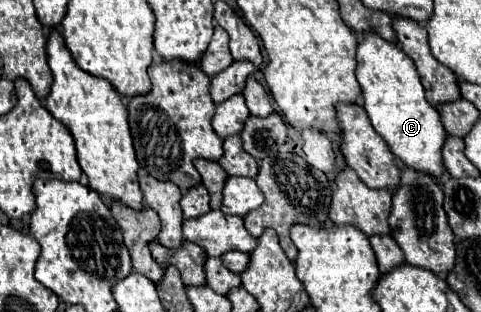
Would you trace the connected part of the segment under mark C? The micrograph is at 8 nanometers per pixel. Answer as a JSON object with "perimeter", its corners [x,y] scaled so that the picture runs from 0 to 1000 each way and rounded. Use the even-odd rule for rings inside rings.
{"perimeter":[[[769,99],[748,106],[740,196],[740,253],[748,266],[757,349],[773,407],[794,433],[811,484],[836,522],[877,542],[911,574],[923,548],[915,478],[927,446],[927,413],[919,407],[911,356],[886,330],[881,279],[873,266],[869,228],[861,221],[861,196],[852,196],[852,183],[844,183],[823,138],[811,138]]]}

